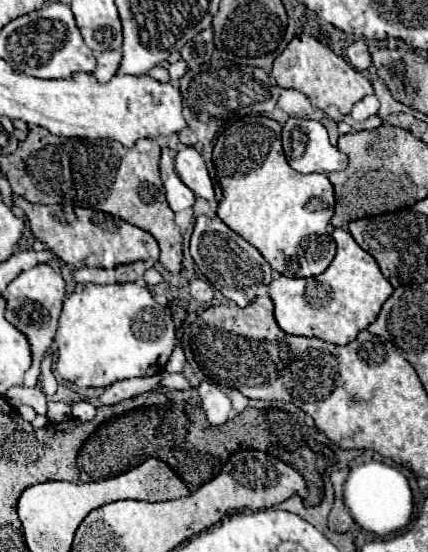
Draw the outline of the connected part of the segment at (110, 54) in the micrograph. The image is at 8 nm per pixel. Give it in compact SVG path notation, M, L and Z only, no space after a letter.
M107 51L107 53L99 53L99 55L97 55L97 69L93 71L95 79L97 79L99 83L109 81L109 79L117 73L119 63L121 63L121 51Z

